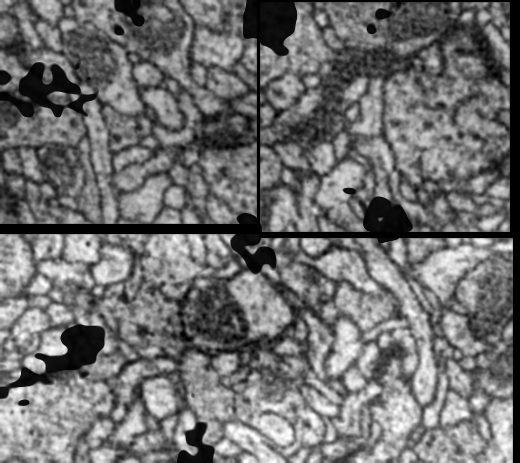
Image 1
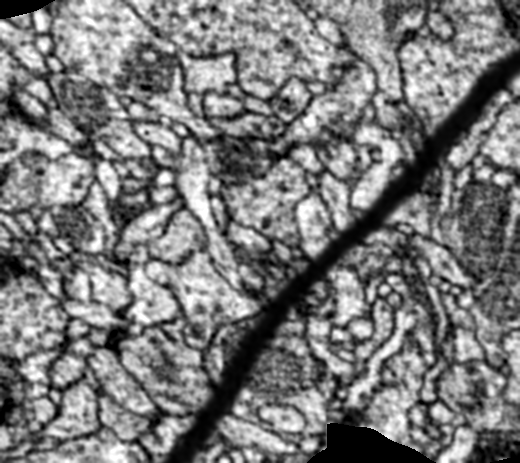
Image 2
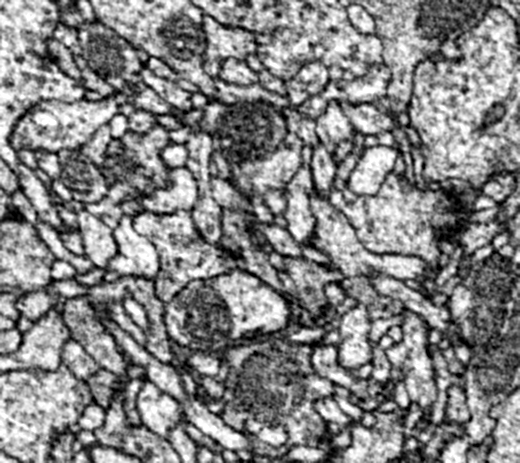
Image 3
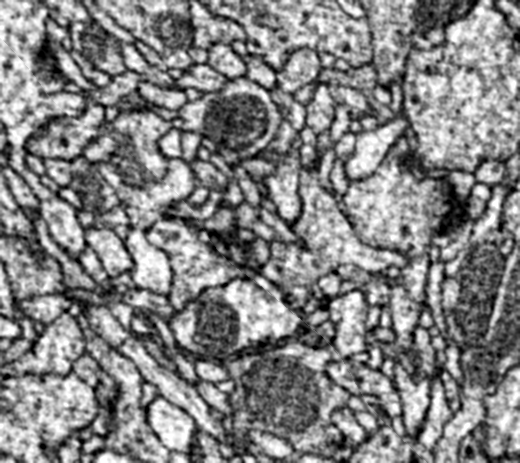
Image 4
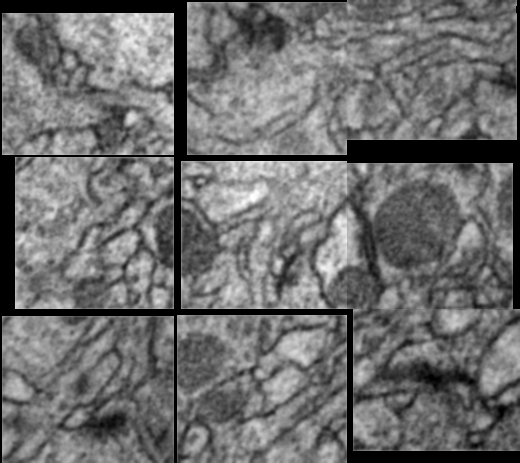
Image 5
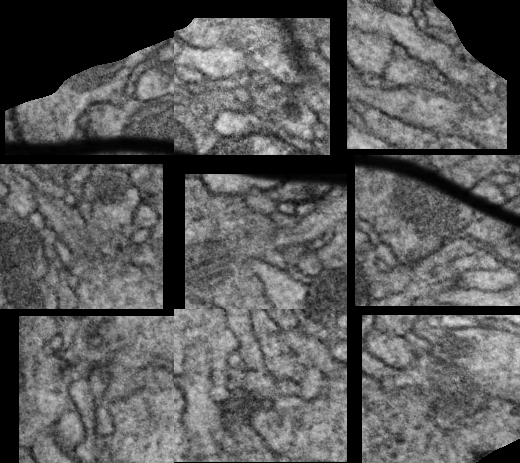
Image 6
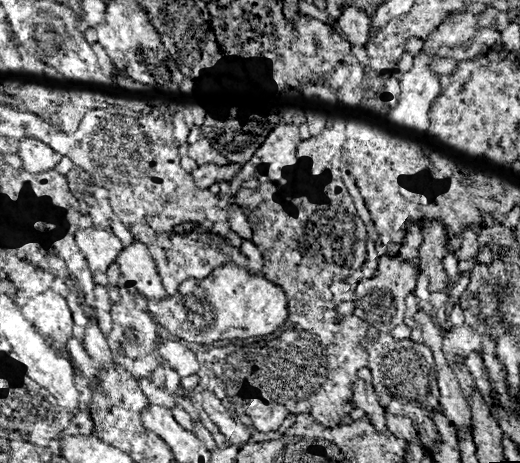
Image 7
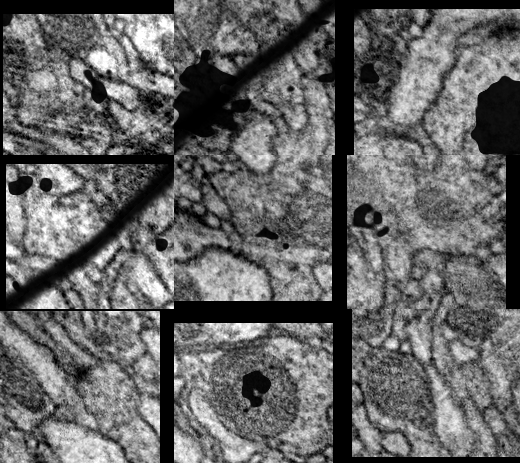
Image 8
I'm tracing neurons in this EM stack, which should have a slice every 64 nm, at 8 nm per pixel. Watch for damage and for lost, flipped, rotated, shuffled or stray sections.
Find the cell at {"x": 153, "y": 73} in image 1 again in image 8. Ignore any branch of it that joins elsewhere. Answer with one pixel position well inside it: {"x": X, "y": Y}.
{"x": 152, "y": 83}

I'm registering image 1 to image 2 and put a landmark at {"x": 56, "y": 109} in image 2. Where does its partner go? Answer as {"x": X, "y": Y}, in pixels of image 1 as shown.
{"x": 62, "y": 53}

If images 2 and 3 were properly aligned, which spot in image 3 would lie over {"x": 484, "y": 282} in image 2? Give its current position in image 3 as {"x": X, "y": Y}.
{"x": 482, "y": 349}

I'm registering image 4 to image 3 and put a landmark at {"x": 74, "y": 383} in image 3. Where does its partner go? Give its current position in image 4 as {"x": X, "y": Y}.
{"x": 84, "y": 393}

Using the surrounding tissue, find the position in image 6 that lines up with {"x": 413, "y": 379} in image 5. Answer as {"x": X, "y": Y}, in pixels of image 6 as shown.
{"x": 304, "y": 52}

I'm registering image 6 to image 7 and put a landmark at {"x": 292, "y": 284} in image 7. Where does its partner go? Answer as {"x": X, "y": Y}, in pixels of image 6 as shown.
{"x": 214, "y": 208}

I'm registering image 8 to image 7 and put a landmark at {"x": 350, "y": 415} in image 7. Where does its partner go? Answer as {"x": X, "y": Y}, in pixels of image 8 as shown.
{"x": 321, "y": 453}

